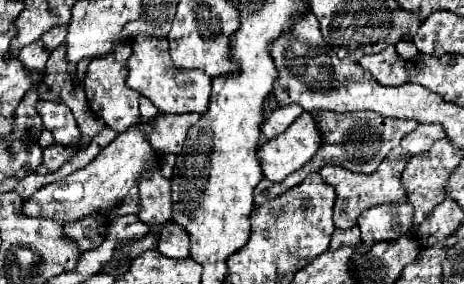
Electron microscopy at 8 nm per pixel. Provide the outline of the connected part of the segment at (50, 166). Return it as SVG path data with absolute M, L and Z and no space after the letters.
M54 145L52 149L46 147L46 149L44 149L44 161L42 161L40 169L36 169L36 173L40 173L40 175L54 173L54 171L58 171L72 155L74 155L74 151L62 147L62 145Z

